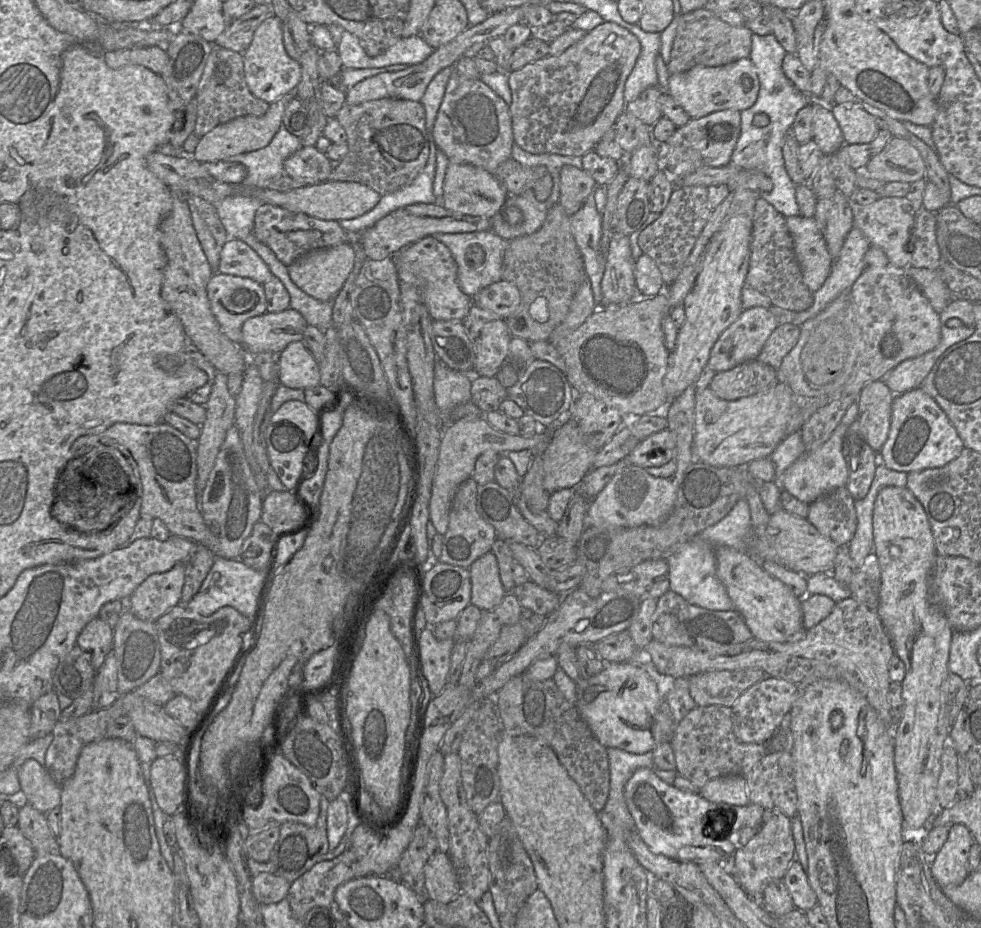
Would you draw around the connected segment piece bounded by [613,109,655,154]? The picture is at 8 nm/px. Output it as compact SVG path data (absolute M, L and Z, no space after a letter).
M626 109L616 119L613 130L615 141L625 154L631 154L639 147L655 142L651 128L627 113Z

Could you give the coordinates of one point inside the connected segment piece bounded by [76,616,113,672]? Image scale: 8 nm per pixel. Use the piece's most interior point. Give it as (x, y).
(96, 637)

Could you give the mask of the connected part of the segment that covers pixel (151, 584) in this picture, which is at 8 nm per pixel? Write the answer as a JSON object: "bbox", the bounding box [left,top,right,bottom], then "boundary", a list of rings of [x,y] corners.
{"bbox":[126,563,185,622],"boundary":[[[185,563],[148,576],[127,599],[126,608],[141,620],[156,622],[169,609],[180,604],[184,576]]]}

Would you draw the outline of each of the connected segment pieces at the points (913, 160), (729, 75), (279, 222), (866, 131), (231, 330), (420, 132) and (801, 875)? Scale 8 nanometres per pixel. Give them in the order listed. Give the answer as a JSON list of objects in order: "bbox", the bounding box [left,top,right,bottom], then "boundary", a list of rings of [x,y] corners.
[{"bbox":[864,137,926,183],"boundary":[[[892,137],[881,152],[872,155],[864,172],[884,183],[912,183],[926,177],[925,164],[919,151],[899,137]]]},{"bbox":[667,58,760,119],"boundary":[[[741,58],[722,66],[694,66],[670,75],[667,93],[686,111],[691,119],[698,119],[721,110],[743,111],[754,105],[760,89],[756,69],[750,59]]]},{"bbox":[254,204,349,266],"boundary":[[[262,204],[254,218],[255,237],[268,246],[277,259],[289,266],[304,254],[317,249],[347,243],[349,234],[335,220],[322,220],[303,213],[295,213],[271,204]]]},{"bbox":[832,103,879,144],"boundary":[[[834,103],[832,114],[839,124],[845,144],[871,143],[879,130],[875,118],[855,103]]]},{"bbox":[207,272,267,347],"boundary":[[[215,272],[207,285],[207,295],[221,331],[231,341],[242,347],[242,326],[244,322],[251,317],[267,312],[263,285],[250,278]]]},{"bbox":[327,98,430,196],"boundary":[[[382,98],[357,105],[344,103],[335,118],[345,130],[348,152],[340,162],[334,163],[327,181],[357,182],[370,187],[382,196],[409,185],[424,168],[430,144],[426,132],[425,110],[420,102]]]},{"bbox":[783,860,818,912],"boundary":[[[794,860],[790,864],[783,882],[796,909],[807,912],[818,905],[816,893],[809,885],[807,873],[799,861]]]}]

